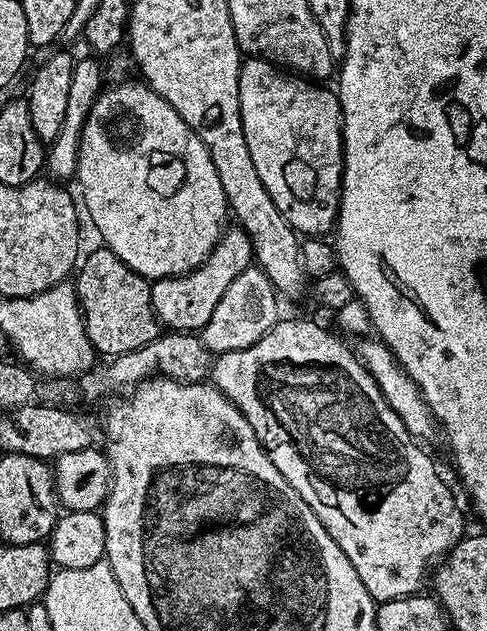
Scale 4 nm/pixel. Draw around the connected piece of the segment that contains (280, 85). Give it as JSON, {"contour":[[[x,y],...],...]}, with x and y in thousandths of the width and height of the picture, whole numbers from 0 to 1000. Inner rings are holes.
{"contour":[[[505,92],[495,101],[491,116],[491,160],[495,162],[495,190],[499,192],[499,211],[507,217],[507,236],[515,236],[515,255],[524,255],[524,268],[532,273],[532,282],[540,293],[548,293],[548,306],[556,306],[556,319],[565,319],[565,331],[581,338],[585,349],[598,355],[602,365],[626,376],[667,376],[686,365],[692,352],[692,333],[700,317],[700,276],[708,260],[704,242],[704,223],[700,222],[700,158],[682,143],[667,135],[653,135],[624,122],[612,122],[602,116],[587,116],[571,109],[546,94]]]}

